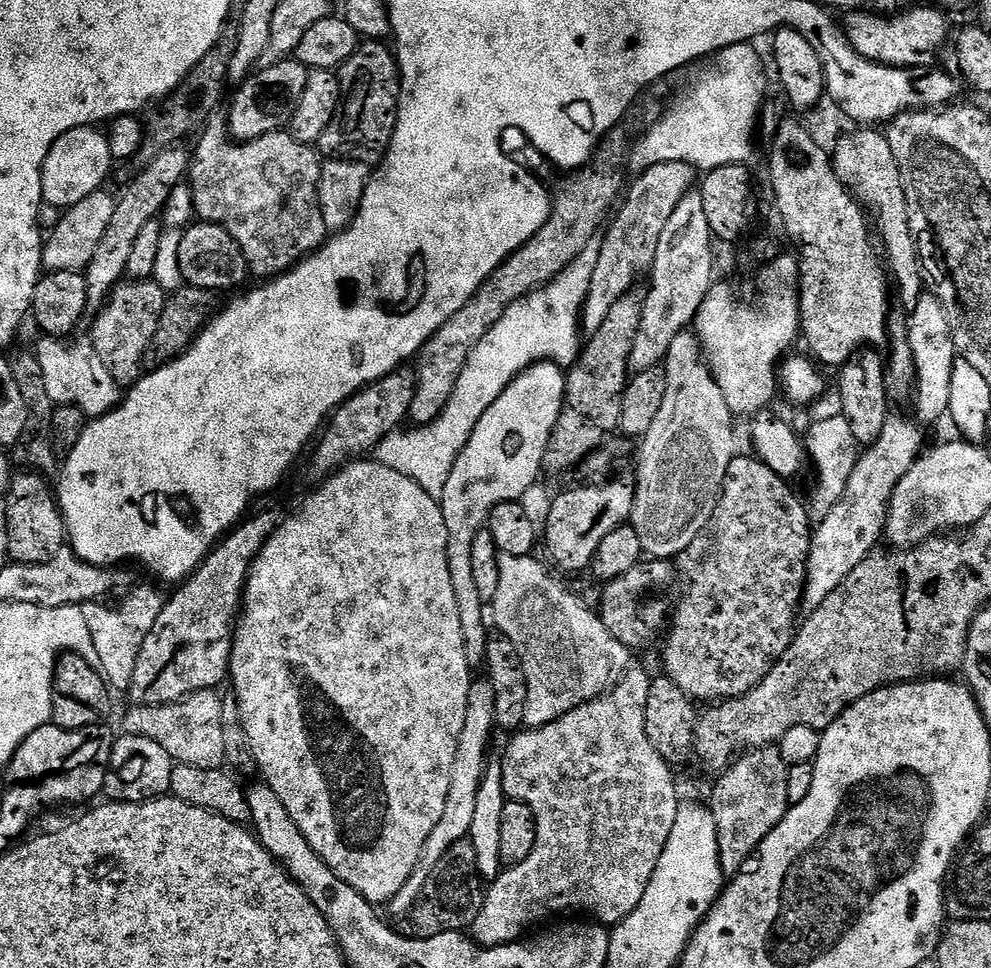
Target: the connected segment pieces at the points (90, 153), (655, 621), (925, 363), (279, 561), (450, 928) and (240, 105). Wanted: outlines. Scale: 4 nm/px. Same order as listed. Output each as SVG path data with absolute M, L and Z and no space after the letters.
M92 126L75 128L62 134L62 138L54 142L42 170L42 194L45 205L53 204L54 207L60 208L59 210L67 210L108 184L106 182L114 163L112 146L105 133L103 136L96 131L100 130Z
M649 559L639 562L632 569L603 585L604 593L600 596L598 613L606 629L631 650L648 648L656 639L665 635L670 624L670 604L668 595L672 592L676 580L678 584L678 568L672 560Z
M931 294L921 296L919 303L910 312L908 341L916 362L916 416L924 424L932 424L948 416L950 382L958 359L953 331L954 321L948 317L943 302Z
M361 458L353 461L333 476L328 477L319 485L319 488L320 492L306 497L304 505L293 516L288 516L285 520L283 517L277 523L274 534L265 542L262 550L256 555L256 559L252 561L252 568L248 572L248 585L244 587L242 611L232 637L230 685L232 684L233 690L236 691L234 703L240 707L240 721L246 730L246 738L250 738L252 757L256 760L259 775L264 775L261 776L263 783L267 784L270 790L274 790L274 794L278 794L278 798L282 798L282 806L286 806L286 814L290 814L290 818L294 818L295 824L298 825L298 830L302 830L302 834L306 834L306 842L310 842L314 854L318 854L318 858L322 858L322 862L326 862L326 866L330 866L330 870L334 870L334 874L338 878L342 878L342 882L354 886L354 890L358 890L358 894L362 894L362 898L366 898L369 904L384 906L398 894L407 879L410 878L426 840L430 838L430 834L433 834L434 828L438 826L438 822L442 818L447 794L450 792L451 766L455 760L455 751L458 749L459 735L462 734L466 721L467 696L472 689L474 672L468 666L466 646L462 642L462 621L458 619L458 598L454 598L454 585L450 583L446 518L442 518L440 501L430 498L430 494L426 494L426 490L422 490L422 486L418 486L418 482L414 482L414 478L406 478L406 474L398 474L398 470L390 470L390 466L379 464L374 458Z
M465 838L446 850L444 860L430 874L422 887L421 896L412 908L410 922L416 927L417 937L429 940L438 934L463 933L471 929L478 910L484 905L485 881L480 878L472 841Z
M295 58L280 60L268 68L260 68L239 85L232 110L226 119L231 139L237 142L257 140L271 132L279 132L291 125L294 114L306 94L310 69Z

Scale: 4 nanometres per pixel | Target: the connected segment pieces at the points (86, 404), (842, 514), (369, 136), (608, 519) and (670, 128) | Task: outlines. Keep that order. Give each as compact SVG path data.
M44 338L41 341L40 345L35 345L34 351L40 360L42 378L53 404L81 408L89 418L105 416L118 407L122 400L121 385L116 383L114 374L110 374L106 362L102 362L91 343L68 344L72 342L64 338Z
M896 410L889 411L882 434L872 445L857 455L854 474L850 474L842 498L815 525L808 555L808 573L804 583L802 608L805 613L814 611L866 557L877 551L876 543L885 535L888 506L899 480L914 466L925 451L924 432L908 416Z
M364 42L338 70L340 106L318 141L321 157L357 160L376 166L388 155L396 113L400 110L400 66L391 47L384 42Z
M605 479L603 482L588 482L585 488L572 488L556 497L548 512L542 536L546 544L568 572L591 569L598 546L606 536L620 525L627 525L632 518L634 486L631 481Z
M751 43L735 44L734 46L724 49L723 52L715 57L714 63L716 63L716 65L714 65L709 72L702 73L701 76L693 82L692 89L690 89L689 92L686 93L685 96L682 97L660 121L658 121L657 124L641 138L641 140L637 139L635 141L632 150L631 163L633 169L645 170L654 166L656 163L668 162L684 162L695 166L701 166L701 164L708 164L707 166L719 166L721 164L744 164L745 162L748 162L748 159L752 156L752 135L756 132L756 123L760 120L760 107L763 106L764 95L768 92L768 76L764 73L764 64L760 61L759 54L756 53L752 47L753 45Z

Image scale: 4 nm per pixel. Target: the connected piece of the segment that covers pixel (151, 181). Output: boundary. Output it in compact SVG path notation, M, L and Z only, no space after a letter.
M173 146L149 161L144 170L131 182L124 194L117 199L114 215L98 249L84 271L87 282L87 310L86 314L95 316L111 297L113 289L125 277L128 259L132 247L144 228L144 224L157 219L163 211L165 202L170 200L173 190L181 187L182 178L187 177L191 167L191 153L182 146Z

